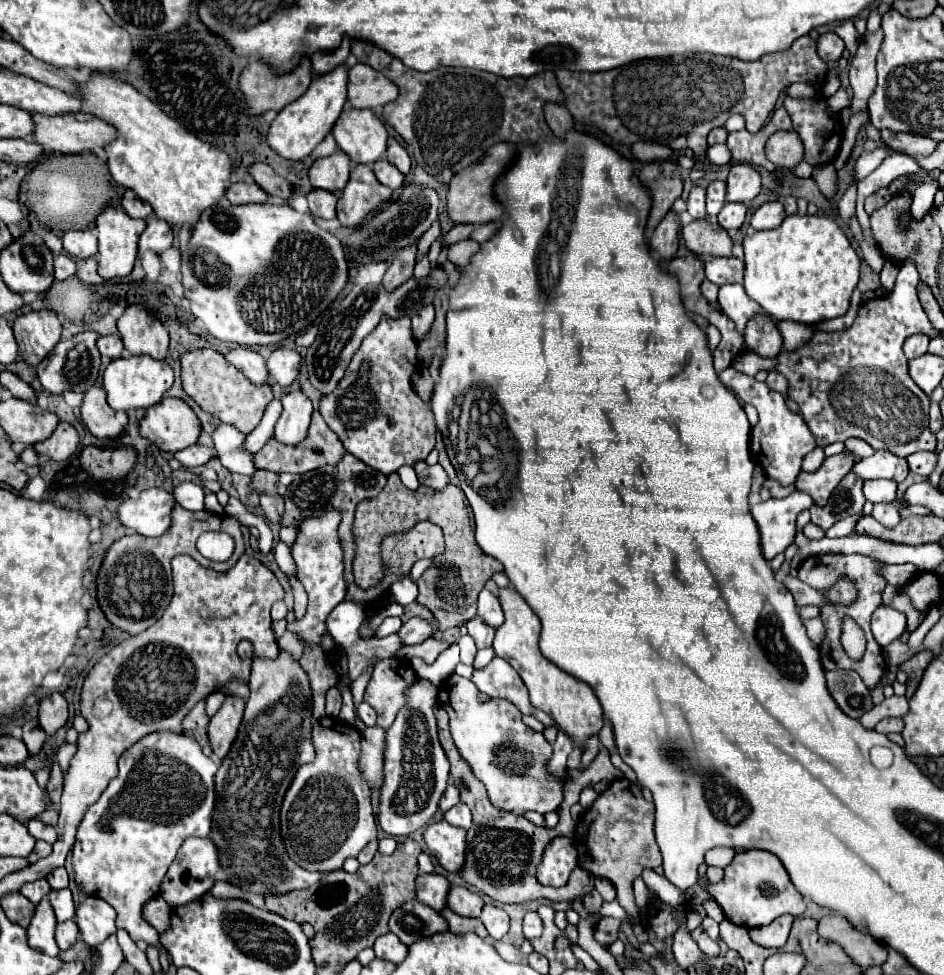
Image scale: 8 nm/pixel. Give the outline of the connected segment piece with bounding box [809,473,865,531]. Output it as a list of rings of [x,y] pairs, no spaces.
[[[849,473],[841,481],[841,485],[831,493],[831,499],[827,501],[827,505],[823,505],[823,507],[813,505],[809,509],[811,521],[827,531],[835,521],[845,519],[847,515],[861,515],[863,505],[865,505],[861,483],[863,483],[863,479]]]

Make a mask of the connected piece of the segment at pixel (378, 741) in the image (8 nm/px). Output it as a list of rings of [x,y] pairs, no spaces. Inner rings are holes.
[[[369,727],[363,731],[361,737],[361,769],[369,783],[369,787],[381,787],[383,779],[383,739],[385,729],[381,727]]]

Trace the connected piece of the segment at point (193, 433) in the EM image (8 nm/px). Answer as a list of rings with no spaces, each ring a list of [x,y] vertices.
[[[165,397],[155,407],[147,409],[147,415],[141,421],[139,429],[141,429],[141,435],[147,437],[151,443],[155,443],[161,451],[175,453],[179,449],[187,449],[187,447],[199,443],[201,421],[197,419],[193,409],[183,399],[169,399],[169,397]]]

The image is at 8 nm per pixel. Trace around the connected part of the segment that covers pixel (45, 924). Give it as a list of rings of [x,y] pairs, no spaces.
[[[41,899],[41,903],[35,907],[35,915],[31,919],[31,925],[27,927],[27,939],[31,943],[33,949],[57,957],[59,955],[59,947],[55,943],[55,913],[51,911],[51,903],[49,899]]]

